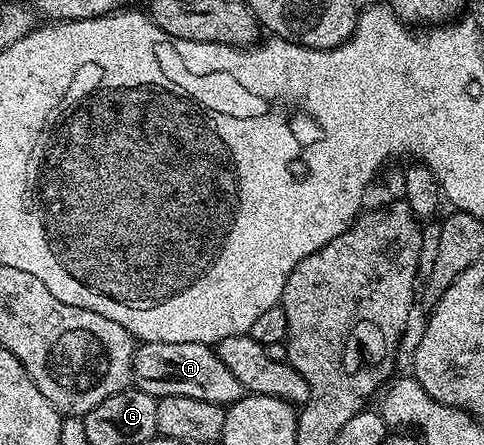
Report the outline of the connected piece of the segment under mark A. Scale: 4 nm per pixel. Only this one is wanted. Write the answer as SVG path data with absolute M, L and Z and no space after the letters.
M201 341L142 342L133 356L134 386L151 396L184 395L193 399L207 399L209 403L225 407L244 396L245 390L221 359L216 350Z

